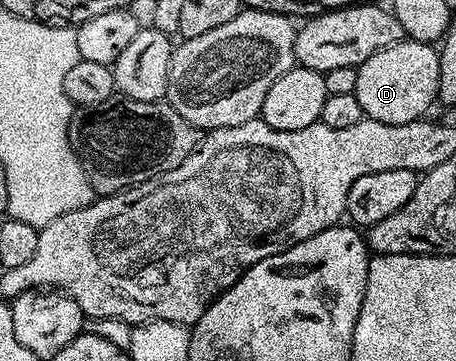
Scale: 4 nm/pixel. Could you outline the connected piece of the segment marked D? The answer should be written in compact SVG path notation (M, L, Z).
M404 41L389 45L389 49L381 49L373 53L357 68L357 89L355 96L361 101L364 116L376 119L385 125L405 125L414 119L424 118L428 114L431 102L436 102L439 94L439 52L430 43Z

